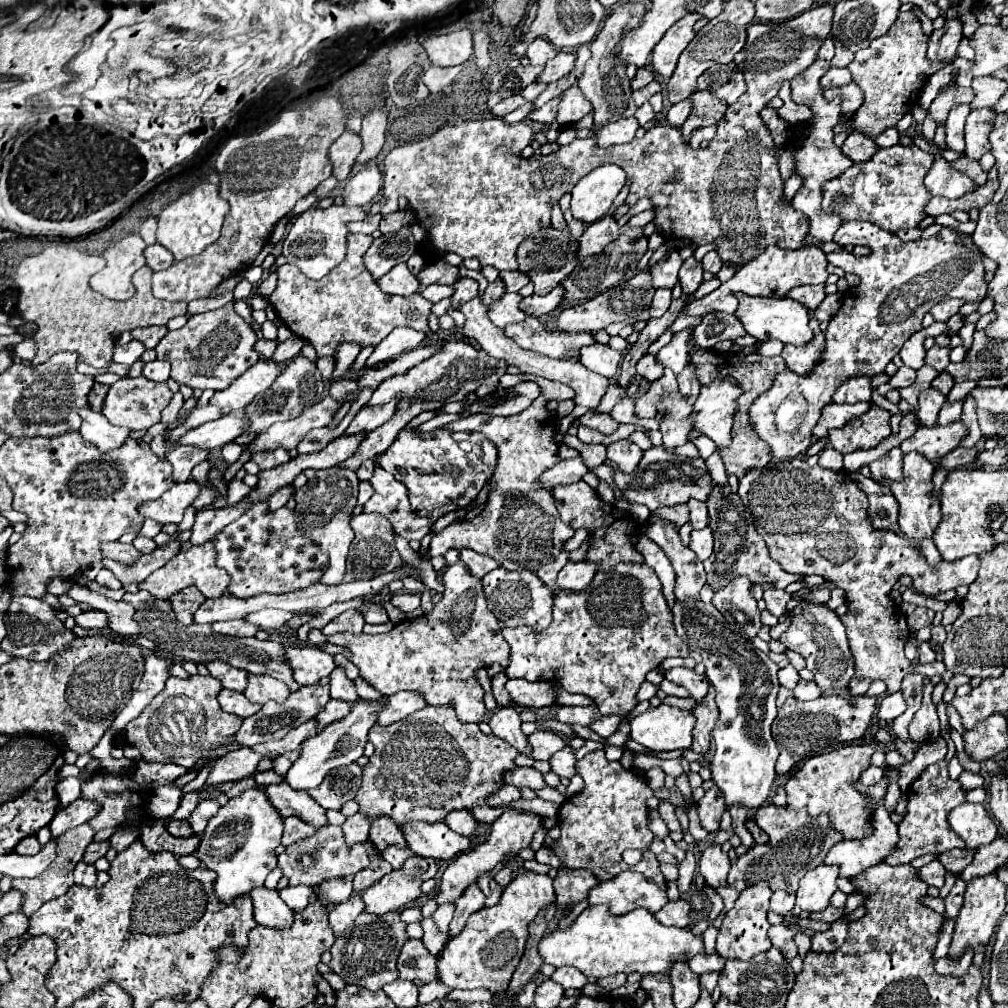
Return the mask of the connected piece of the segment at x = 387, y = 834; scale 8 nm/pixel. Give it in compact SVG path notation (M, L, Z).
M378 817L378 821L372 823L370 841L378 847L378 851L384 851L390 845L394 845L398 849L406 849L408 847L402 831L392 821L386 821L386 817Z

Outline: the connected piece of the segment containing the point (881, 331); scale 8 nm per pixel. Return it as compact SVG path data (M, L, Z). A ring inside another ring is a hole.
M846 221L836 237L850 239L852 245L866 245L872 249L868 257L854 257L846 249L830 253L828 261L844 271L852 271L860 277L860 285L848 289L840 311L832 317L826 329L826 357L814 373L798 377L790 369L782 371L772 389L756 397L750 407L750 425L756 435L768 445L772 459L794 459L812 445L812 427L818 423L822 409L832 403L834 391L850 377L874 377L884 373L886 365L898 355L904 341L920 331L922 317L942 299L958 297L966 303L982 301L986 297L984 267L976 253L966 249L956 237L956 231L944 227L940 233L904 243L890 231L882 231L876 225L864 221ZM790 393L802 395L808 401L808 413L804 423L794 433L782 433L774 425L774 413L782 399Z

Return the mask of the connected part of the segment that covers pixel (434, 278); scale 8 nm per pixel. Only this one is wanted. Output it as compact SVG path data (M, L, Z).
M444 259L432 263L432 265L426 265L420 275L418 275L422 287L424 285L432 285L432 283L444 283L444 285L454 285L458 279L460 279L460 269L458 267L452 267L448 265Z

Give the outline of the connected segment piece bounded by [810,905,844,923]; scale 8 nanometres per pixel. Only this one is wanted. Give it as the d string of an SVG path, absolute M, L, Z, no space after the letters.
M828 905L828 909L824 909L824 911L820 911L820 913L810 913L810 919L814 919L814 921L834 923L834 921L838 921L842 915L844 915L844 911L842 911L842 909L836 909L836 907Z

